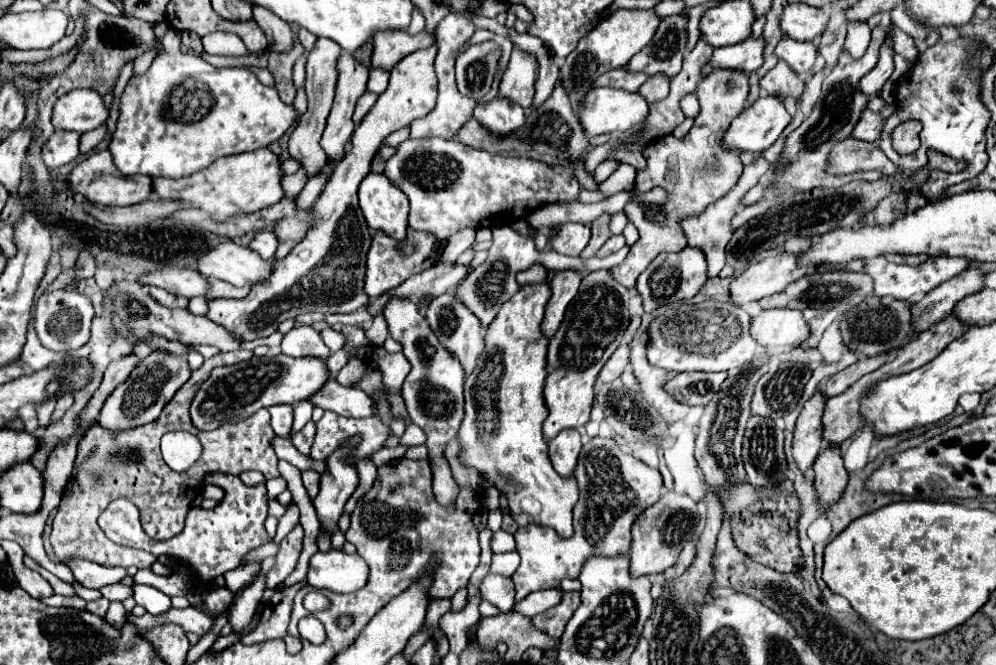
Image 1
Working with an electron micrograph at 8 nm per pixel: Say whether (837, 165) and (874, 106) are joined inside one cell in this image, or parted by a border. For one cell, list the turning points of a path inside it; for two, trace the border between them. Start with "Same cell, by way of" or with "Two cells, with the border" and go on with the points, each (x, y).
Two cells, with the border (851, 136), (855, 137), (855, 139), (860, 139), (864, 142), (877, 143)

